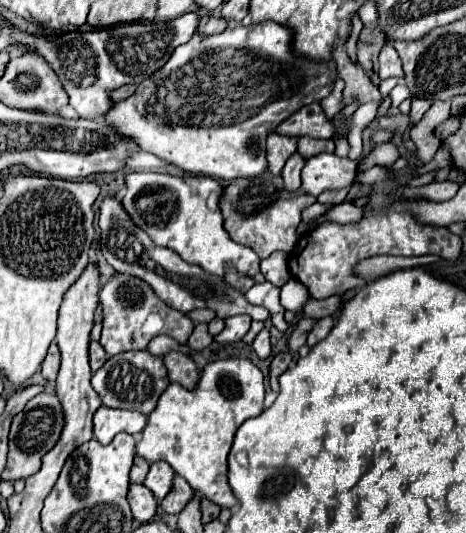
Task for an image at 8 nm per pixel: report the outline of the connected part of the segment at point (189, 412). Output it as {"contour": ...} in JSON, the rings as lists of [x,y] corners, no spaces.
{"contour":[[[248,358],[216,360],[202,370],[196,390],[190,392],[178,384],[170,384],[164,390],[164,394],[158,400],[158,406],[148,416],[148,424],[142,430],[142,440],[136,442],[136,452],[138,452],[138,456],[142,456],[148,462],[158,462],[158,460],[168,462],[174,468],[174,472],[178,476],[186,478],[186,482],[194,490],[202,492],[204,498],[212,500],[220,508],[234,508],[238,504],[238,500],[228,484],[226,456],[230,452],[238,426],[244,420],[262,414],[262,410],[264,410],[264,376],[262,376],[262,372]]]}

